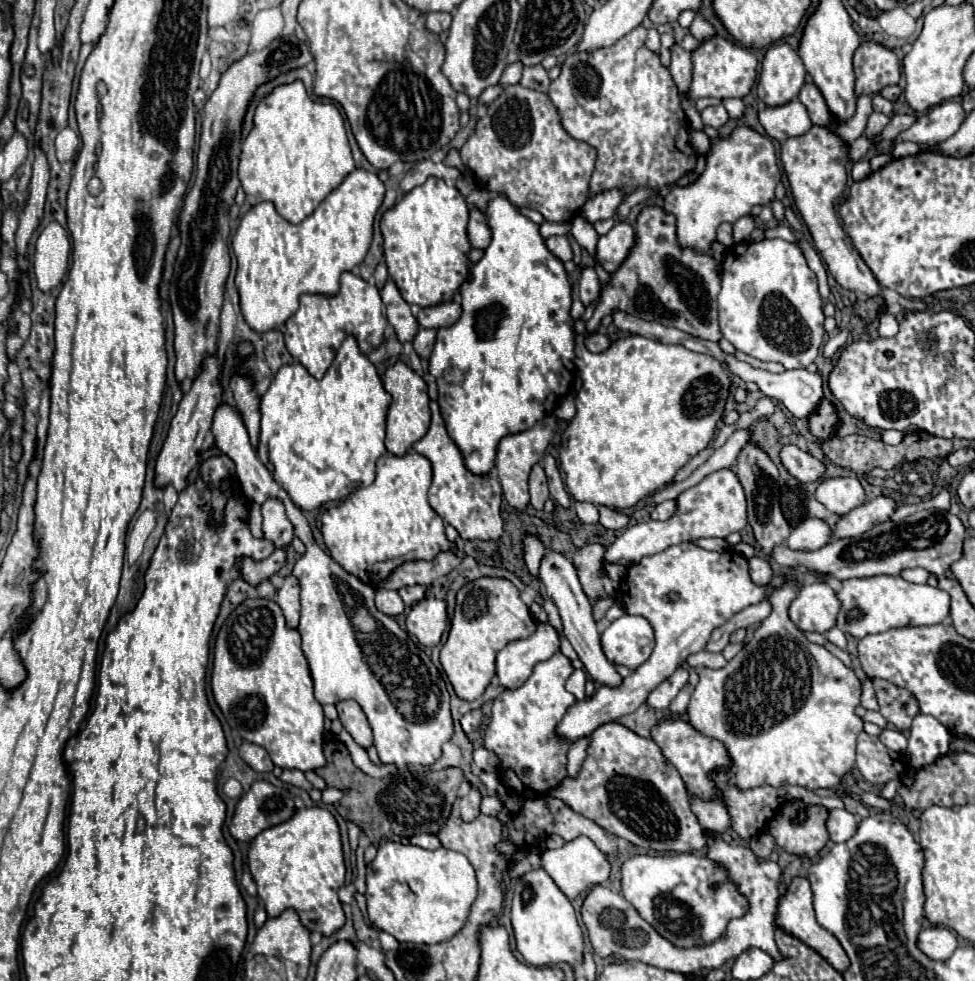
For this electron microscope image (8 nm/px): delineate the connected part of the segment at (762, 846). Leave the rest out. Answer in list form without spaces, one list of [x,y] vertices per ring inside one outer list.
[[[767,832],[757,834],[757,836],[753,836],[753,838],[749,840],[749,848],[751,848],[753,854],[755,854],[757,858],[761,858],[761,860],[767,860],[767,858],[769,858],[769,854],[773,852],[773,846],[775,846],[775,840],[773,840],[773,836],[769,836]]]

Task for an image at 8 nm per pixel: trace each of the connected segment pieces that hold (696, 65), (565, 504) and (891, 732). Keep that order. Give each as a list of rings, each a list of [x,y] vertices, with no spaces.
[[[713,36],[701,42],[699,48],[691,52],[691,60],[693,60],[693,82],[689,90],[691,100],[703,98],[703,96],[711,96],[719,100],[745,98],[757,80],[757,64],[759,64],[757,58],[747,48],[723,36]]]
[[[547,456],[545,458],[545,474],[547,474],[547,480],[549,480],[549,492],[551,492],[551,500],[555,504],[559,504],[561,508],[571,508],[571,498],[565,490],[565,484],[563,484],[563,478],[557,470],[557,464],[555,464],[555,458],[553,456]]]
[[[885,728],[879,736],[881,736],[881,742],[883,742],[887,748],[895,750],[895,752],[903,752],[903,750],[907,748],[907,738],[905,738],[905,734],[899,732],[899,730],[895,730],[895,728]]]

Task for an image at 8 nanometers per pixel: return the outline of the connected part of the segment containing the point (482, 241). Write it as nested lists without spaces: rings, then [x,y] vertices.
[[[471,208],[471,216],[469,216],[469,226],[467,226],[467,234],[471,240],[473,248],[481,248],[485,250],[491,244],[491,228],[487,224],[487,216],[479,210],[479,208]]]

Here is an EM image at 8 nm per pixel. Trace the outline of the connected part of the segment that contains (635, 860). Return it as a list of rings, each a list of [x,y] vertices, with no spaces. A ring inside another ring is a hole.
[[[673,854],[673,856],[633,856],[623,864],[623,880],[621,880],[621,894],[627,902],[635,906],[643,920],[647,920],[665,940],[669,940],[677,948],[695,948],[707,946],[725,936],[727,924],[733,918],[741,918],[749,910],[747,898],[739,892],[737,884],[731,882],[727,870],[699,854]]]

